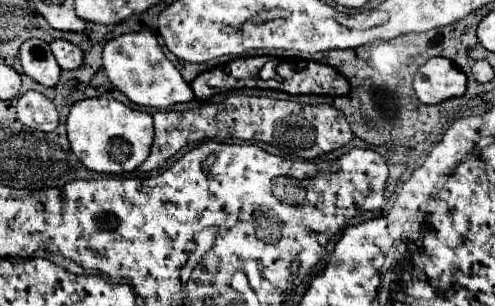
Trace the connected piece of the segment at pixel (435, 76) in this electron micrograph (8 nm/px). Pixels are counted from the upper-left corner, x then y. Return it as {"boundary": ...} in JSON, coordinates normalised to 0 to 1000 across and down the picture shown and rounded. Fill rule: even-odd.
{"boundary":[[[871,190],[846,222],[834,288],[855,340],[887,340],[903,320],[935,314],[943,248],[907,190]]]}

